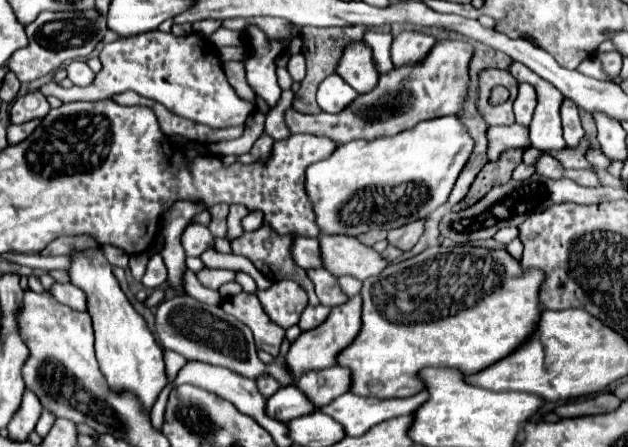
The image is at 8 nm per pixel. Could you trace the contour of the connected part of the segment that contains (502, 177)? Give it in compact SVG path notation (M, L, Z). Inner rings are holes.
M506 150L494 164L486 164L482 168L482 172L478 174L478 178L474 180L470 192L466 194L466 198L456 204L454 210L462 210L468 208L472 204L476 204L482 196L486 196L490 192L490 188L494 184L504 184L512 178L514 168L522 162L522 150Z

